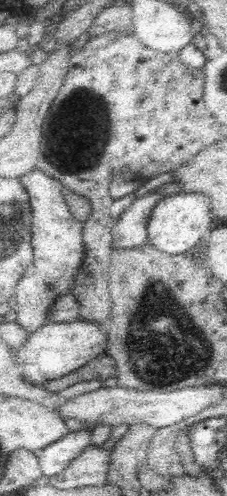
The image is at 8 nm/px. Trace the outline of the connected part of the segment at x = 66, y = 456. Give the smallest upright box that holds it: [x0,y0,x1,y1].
[36,429,93,477]

